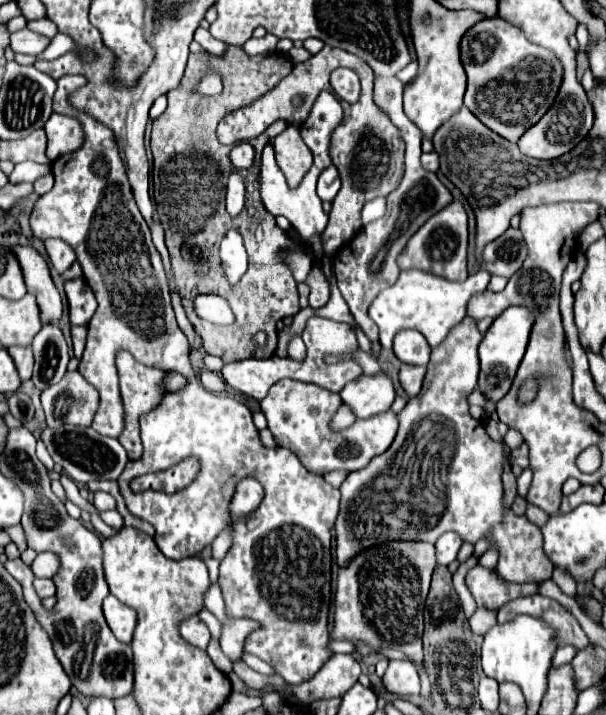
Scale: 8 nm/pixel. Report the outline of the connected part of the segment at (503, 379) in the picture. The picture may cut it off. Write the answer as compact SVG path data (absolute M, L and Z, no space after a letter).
M509 306L501 316L495 318L487 334L479 344L479 360L481 360L481 374L479 374L479 388L491 402L501 400L515 378L517 366L525 354L531 328L535 324L535 314L525 306Z

